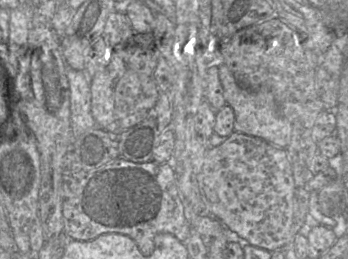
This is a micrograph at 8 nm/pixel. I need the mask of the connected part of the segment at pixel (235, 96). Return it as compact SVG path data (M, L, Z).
M225 64L219 66L219 78L223 86L225 100L235 114L235 132L258 137L274 146L285 149L291 140L292 127L280 113L272 92L269 90L252 91L245 88L238 83Z

